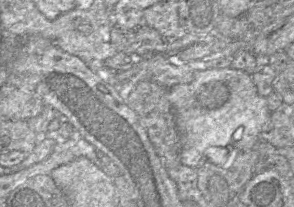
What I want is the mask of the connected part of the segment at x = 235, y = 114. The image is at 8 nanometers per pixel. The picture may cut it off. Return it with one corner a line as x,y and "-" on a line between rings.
231,67
201,71
190,83
178,84
172,88
165,88
151,81
141,81
127,95
127,105
138,116
168,170
179,164
195,169
203,163
212,163
223,166
222,168
231,166
241,151
257,148
260,134
272,113
267,98
258,93
252,76

